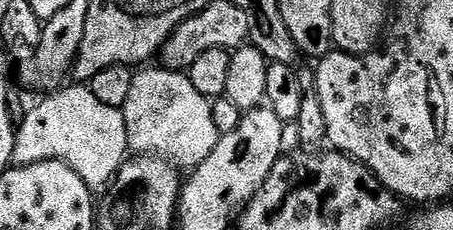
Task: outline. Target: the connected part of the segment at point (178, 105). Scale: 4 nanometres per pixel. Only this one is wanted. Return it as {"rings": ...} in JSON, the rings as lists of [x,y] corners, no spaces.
{"rings":[[[143,67],[135,73],[133,79],[133,87],[129,90],[129,99],[125,99],[123,104],[123,118],[127,124],[127,147],[132,154],[146,155],[148,157],[158,157],[160,161],[166,161],[183,171],[194,171],[198,165],[205,163],[205,159],[209,159],[209,155],[213,151],[213,147],[217,147],[221,134],[217,131],[217,123],[213,123],[213,111],[211,110],[211,101],[201,95],[201,91],[197,91],[197,87],[193,87],[193,83],[187,78],[186,72],[176,71],[174,69],[164,69],[156,67],[156,69],[147,69],[151,67]]]}

